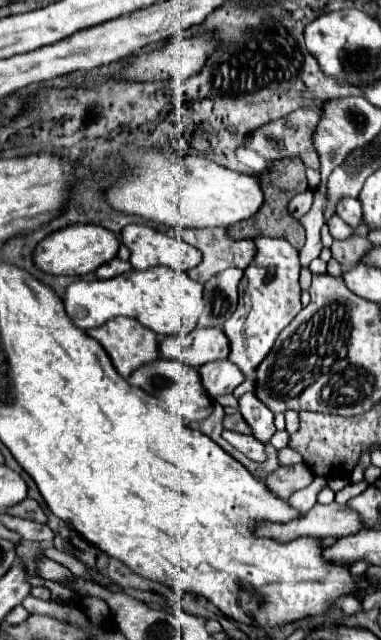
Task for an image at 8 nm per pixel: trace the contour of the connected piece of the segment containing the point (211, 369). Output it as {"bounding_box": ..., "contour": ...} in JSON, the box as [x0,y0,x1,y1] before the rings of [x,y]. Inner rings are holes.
{"bounding_box":[198,360,244,398],"contour":[[[230,360],[208,362],[208,364],[200,366],[198,372],[200,372],[200,378],[202,378],[206,392],[212,398],[232,394],[244,382],[244,374]]]}

